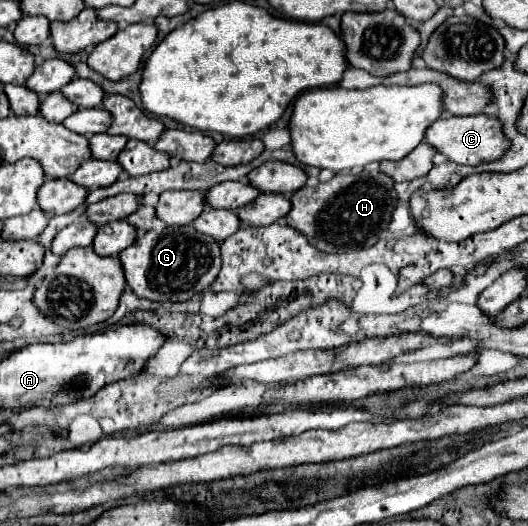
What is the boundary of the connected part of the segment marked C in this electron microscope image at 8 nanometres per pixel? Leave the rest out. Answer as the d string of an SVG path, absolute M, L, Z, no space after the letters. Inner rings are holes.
M473 114L473 116L451 116L451 118L439 118L431 128L427 128L425 140L447 160L455 164L469 164L477 166L483 162L493 162L503 156L509 142L501 132L501 122L495 116L485 114Z

